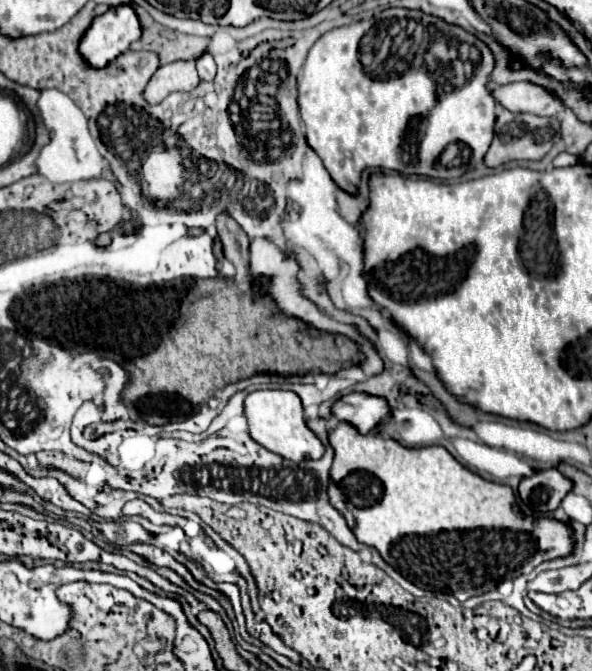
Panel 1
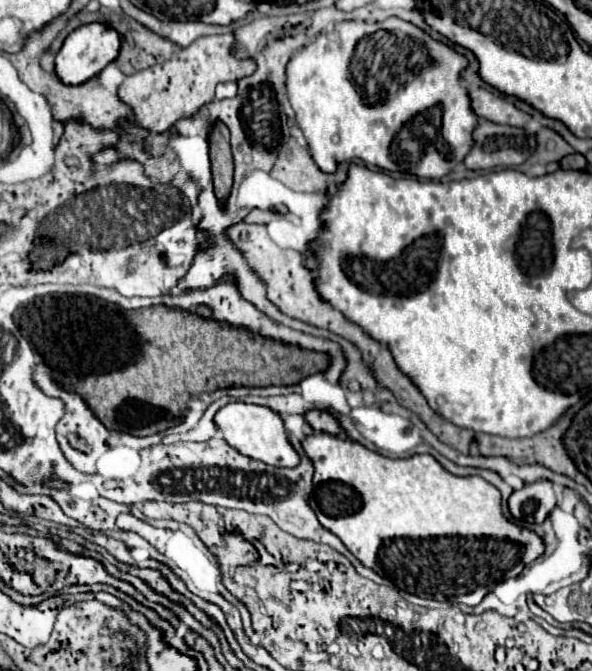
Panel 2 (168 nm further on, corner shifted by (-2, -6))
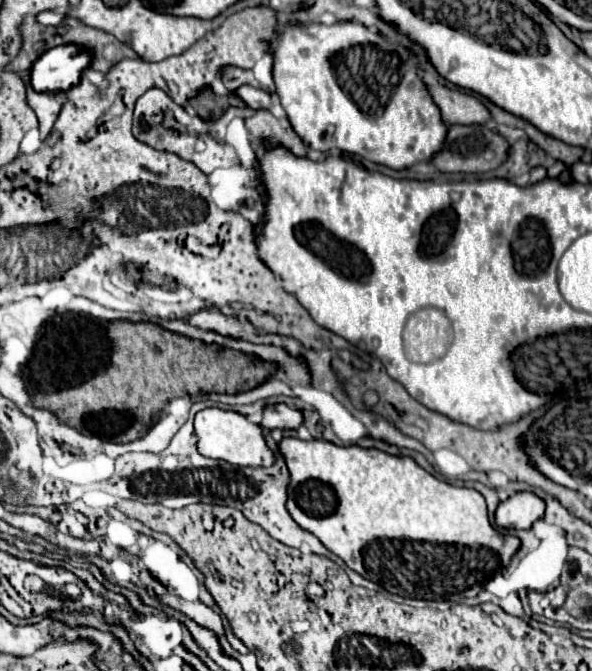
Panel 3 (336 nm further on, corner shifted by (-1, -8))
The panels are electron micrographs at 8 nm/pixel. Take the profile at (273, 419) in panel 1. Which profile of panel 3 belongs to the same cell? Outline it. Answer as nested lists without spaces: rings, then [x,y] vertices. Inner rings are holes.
[[[204,409],[194,419],[194,433],[198,435],[198,451],[206,457],[224,459],[242,467],[270,467],[276,463],[276,455],[270,451],[264,429],[258,423],[246,419],[246,415],[226,409]]]

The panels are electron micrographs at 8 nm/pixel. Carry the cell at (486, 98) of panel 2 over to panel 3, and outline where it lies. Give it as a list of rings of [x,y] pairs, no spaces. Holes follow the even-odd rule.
[[[444,85],[430,87],[430,93],[448,125],[484,125],[492,117],[488,107],[472,93],[448,89]]]

